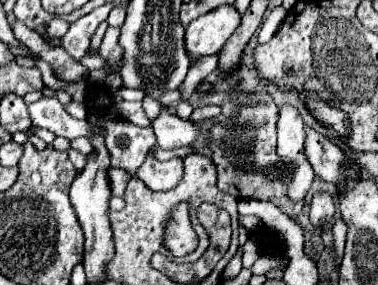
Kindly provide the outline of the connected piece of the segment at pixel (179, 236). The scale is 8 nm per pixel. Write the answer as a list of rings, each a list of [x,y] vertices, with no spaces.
[[[187,205],[173,211],[173,219],[167,227],[163,243],[175,257],[183,257],[198,246],[198,237],[191,226]]]

